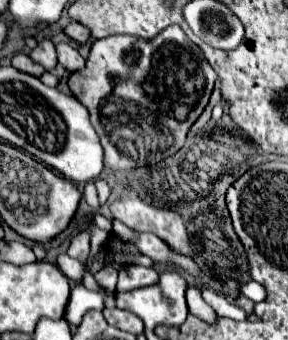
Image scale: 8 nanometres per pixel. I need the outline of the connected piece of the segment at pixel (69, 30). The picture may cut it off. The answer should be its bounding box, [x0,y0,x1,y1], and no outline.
[65,22,91,44]

